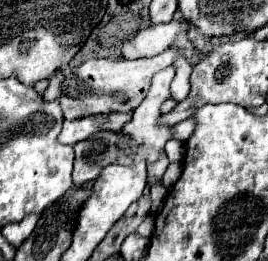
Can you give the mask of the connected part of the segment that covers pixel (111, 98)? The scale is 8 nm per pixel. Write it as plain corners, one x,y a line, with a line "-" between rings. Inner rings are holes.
168,48
166,52
154,58
138,58
138,60
88,60
76,68
64,68
48,80
48,88
44,90
42,98
46,102
60,102
66,120
76,120
92,114
108,114
108,112
130,112
142,102
146,90
150,86
150,78
172,64
176,58
176,50

